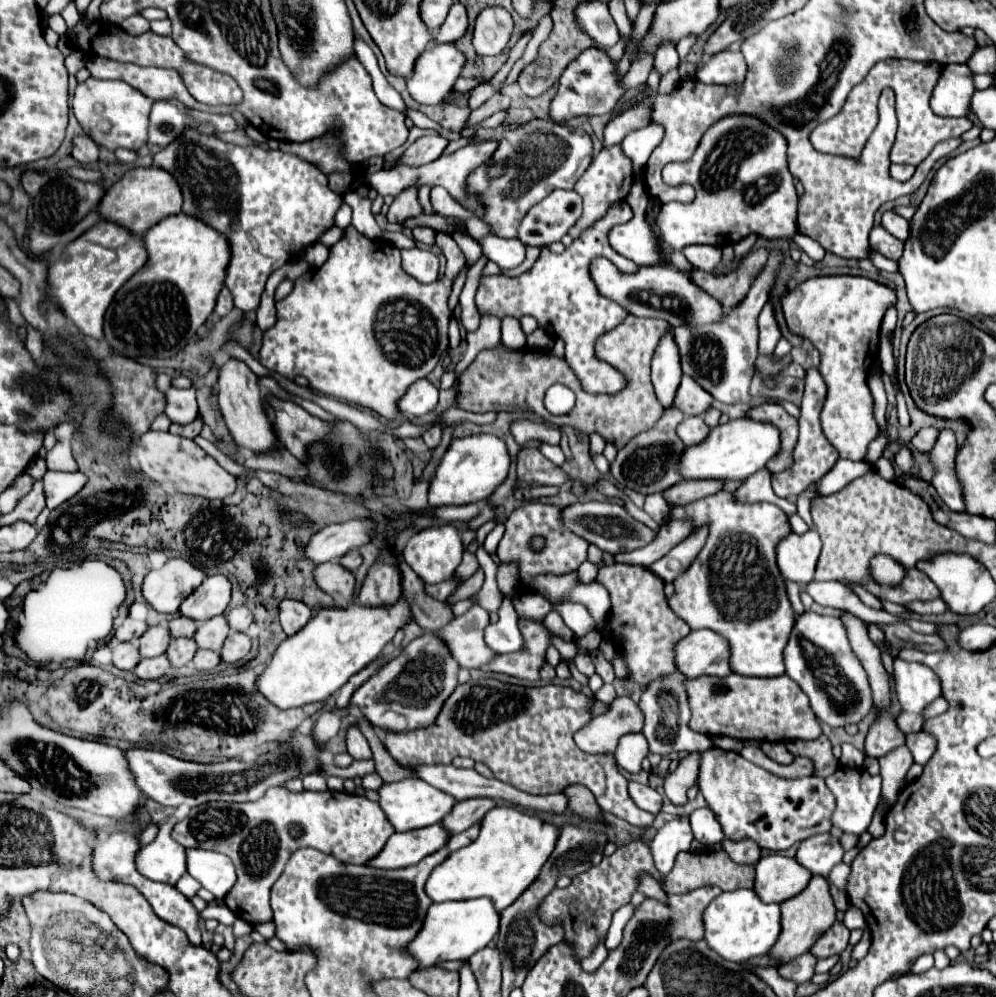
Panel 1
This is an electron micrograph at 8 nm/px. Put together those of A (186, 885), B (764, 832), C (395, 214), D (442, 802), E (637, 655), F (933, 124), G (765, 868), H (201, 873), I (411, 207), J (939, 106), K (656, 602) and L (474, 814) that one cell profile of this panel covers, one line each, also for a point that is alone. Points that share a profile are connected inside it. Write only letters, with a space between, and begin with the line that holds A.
A
B
C I
D
E K
F
G
H
J
L

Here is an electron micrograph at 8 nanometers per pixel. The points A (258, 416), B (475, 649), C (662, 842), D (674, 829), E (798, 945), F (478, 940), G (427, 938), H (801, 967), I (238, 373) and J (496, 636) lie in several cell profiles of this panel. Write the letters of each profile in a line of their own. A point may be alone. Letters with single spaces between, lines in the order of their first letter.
A I
B
C D
E
F G
H
J

